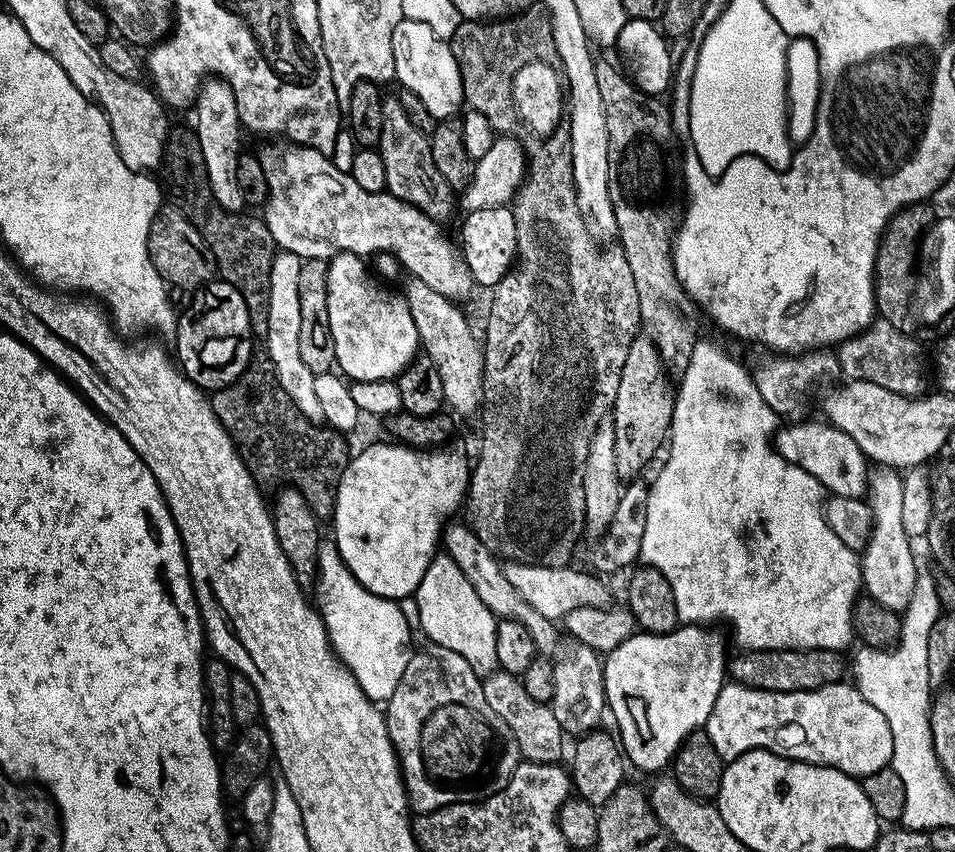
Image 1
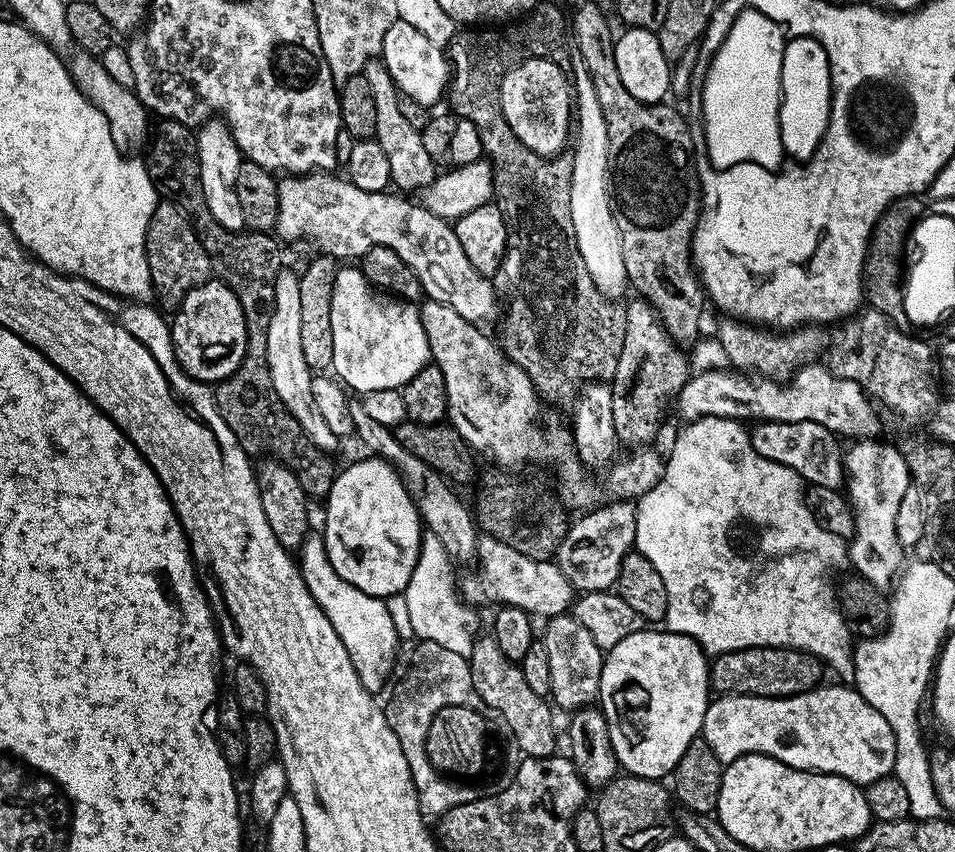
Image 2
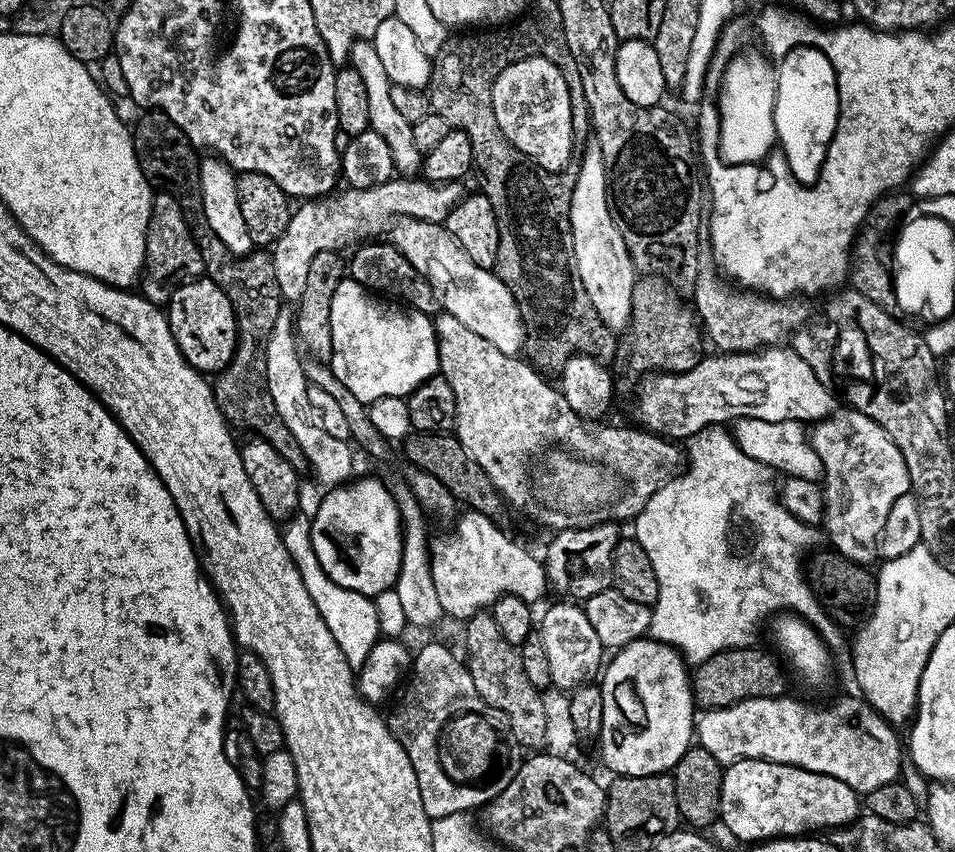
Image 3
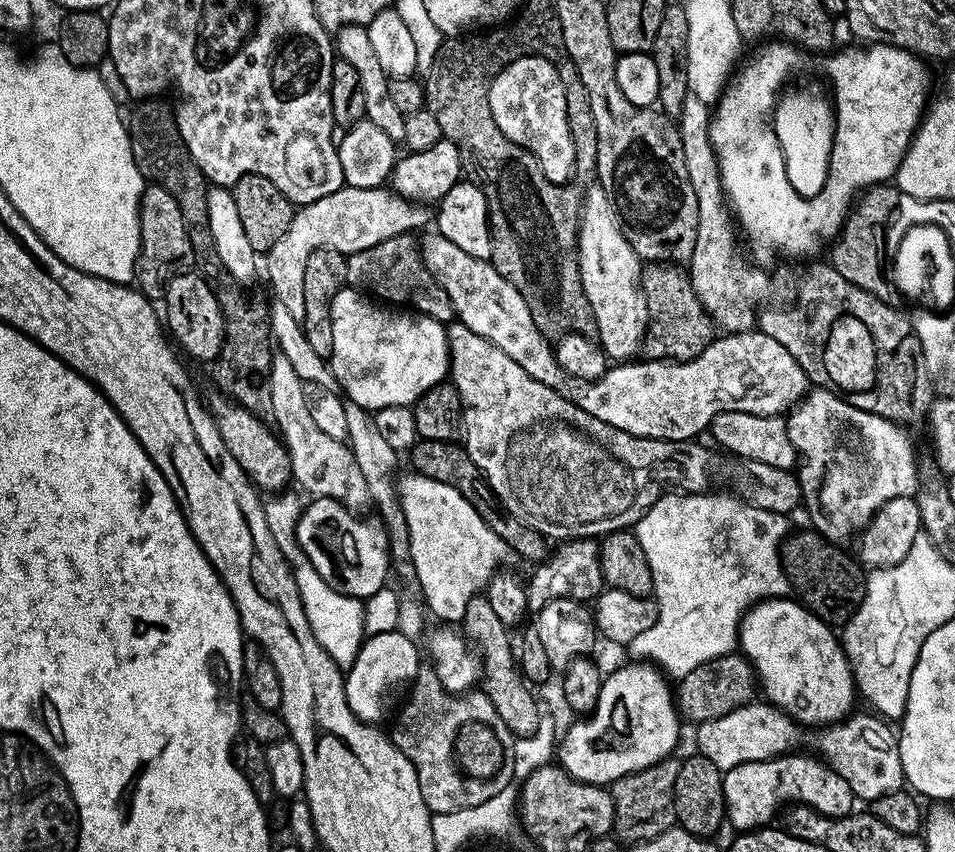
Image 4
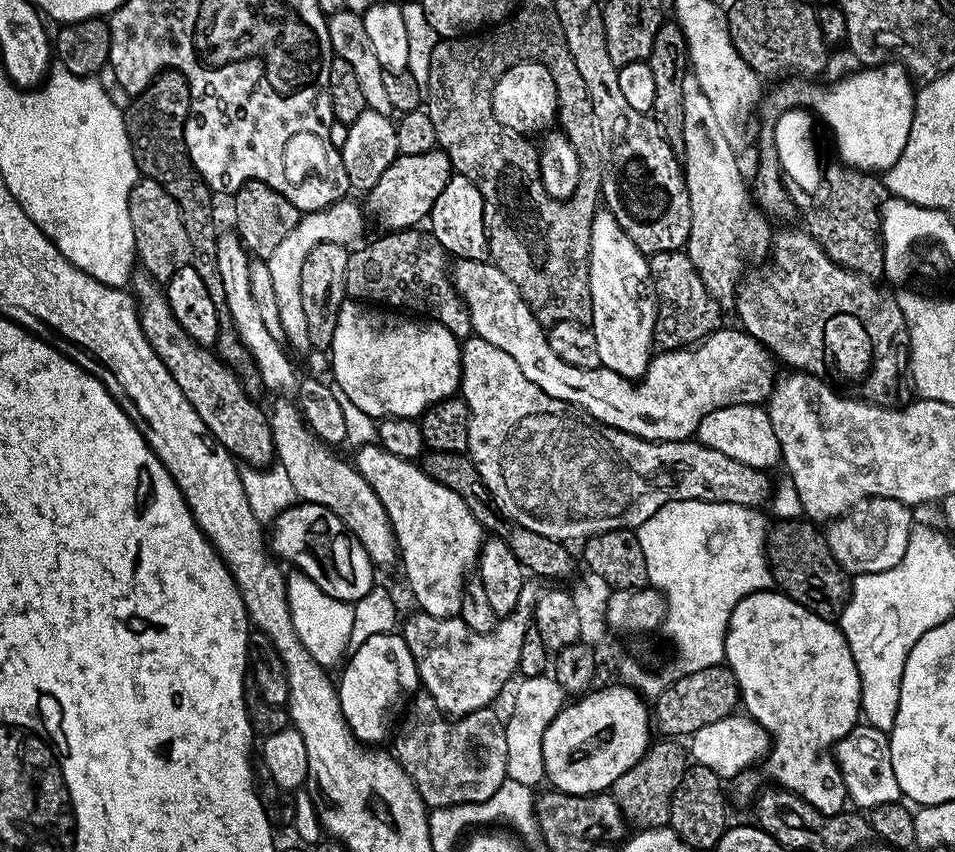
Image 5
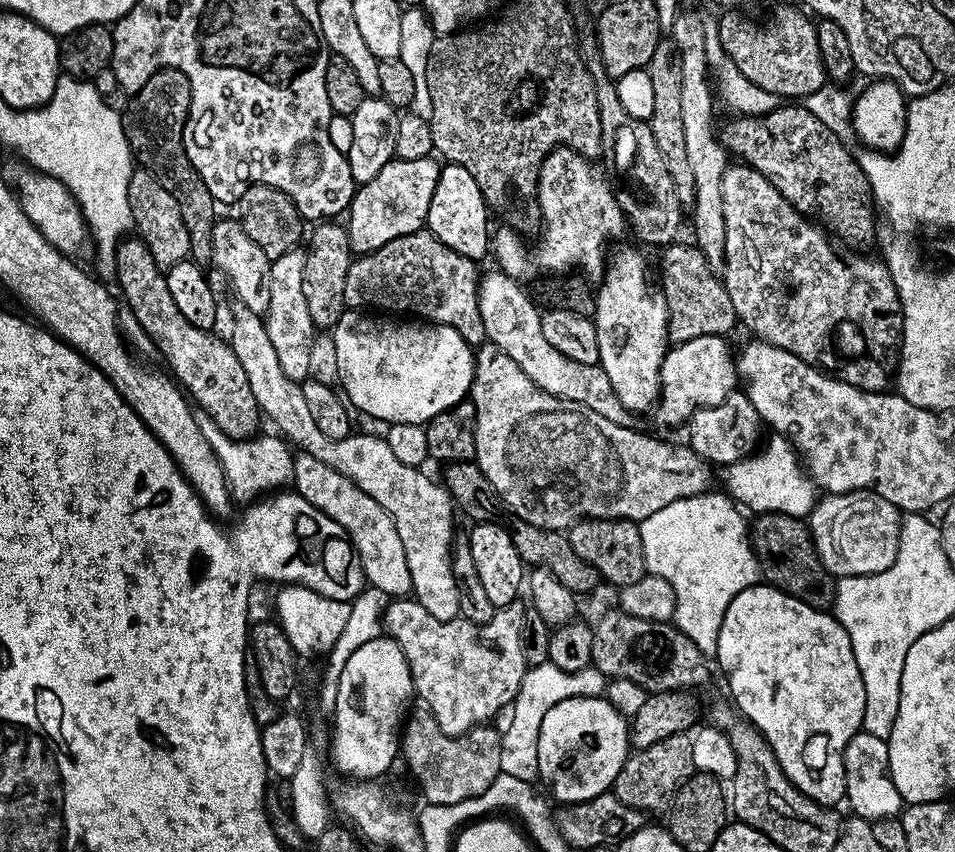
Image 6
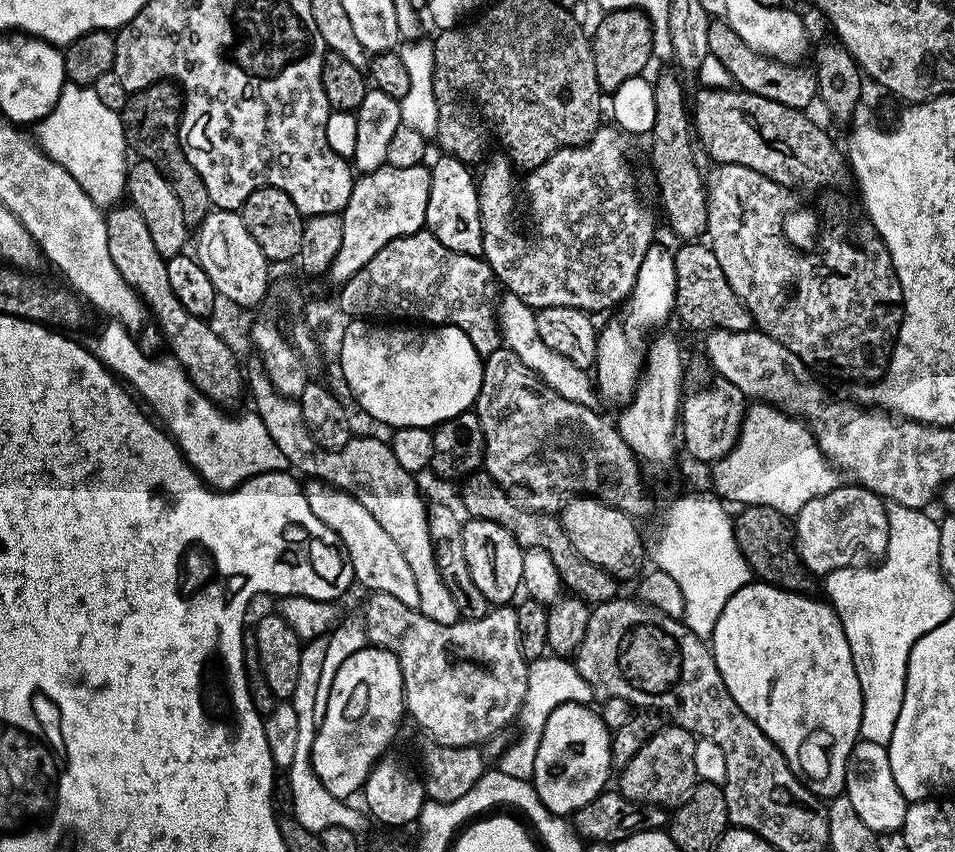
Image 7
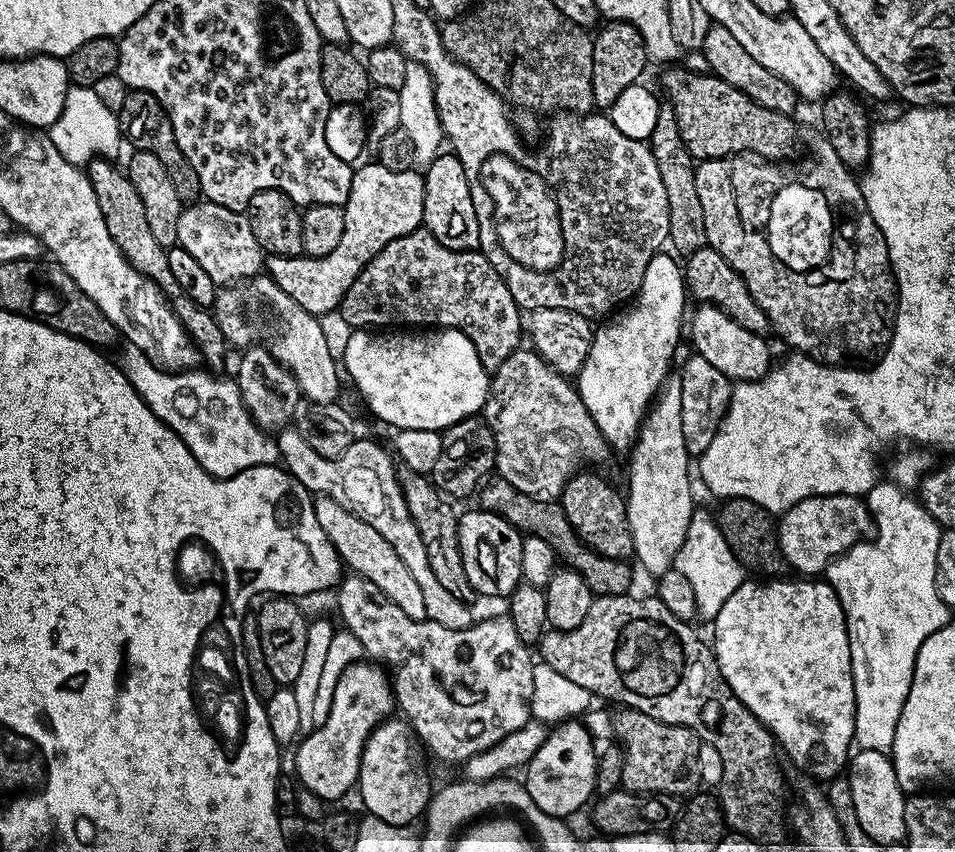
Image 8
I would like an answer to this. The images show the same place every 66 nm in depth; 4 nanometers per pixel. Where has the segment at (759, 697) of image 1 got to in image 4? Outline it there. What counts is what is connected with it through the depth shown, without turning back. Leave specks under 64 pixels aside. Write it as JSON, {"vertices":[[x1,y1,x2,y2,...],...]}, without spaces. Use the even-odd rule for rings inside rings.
{"vertices":[[753,702,726,714,722,718,708,720,696,731,699,755,705,756,714,766,727,770,739,764,749,764,759,760,774,760,778,756,791,753,796,744,796,724,779,707],[876,714,852,715,845,715,843,720,819,729,820,737,816,744,820,747,819,755,824,763,848,783,857,801,870,802,874,798,882,798,882,794,901,791,906,781,900,761,900,741,893,725]]}

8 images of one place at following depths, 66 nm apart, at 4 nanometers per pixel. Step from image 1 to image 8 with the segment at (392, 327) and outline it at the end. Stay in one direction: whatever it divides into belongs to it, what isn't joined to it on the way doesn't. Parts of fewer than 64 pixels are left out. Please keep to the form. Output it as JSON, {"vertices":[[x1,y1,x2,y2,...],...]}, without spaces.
{"vertices":[[445,328,443,330,404,330,404,331,400,331,400,330,353,330,349,336,349,341,346,345,345,354,344,354,344,358,342,361,342,368,343,368,343,371,346,373,346,376,347,376,346,371,348,371,348,376,350,379,352,379,353,386,356,387,358,391,360,391,360,394,358,393,359,399,361,401,363,401,364,399,365,402,368,403,369,410,372,411,374,415,376,415,374,416,375,419,377,421,384,421,386,423,392,423,398,429,409,428,410,430,434,430,435,432,440,432,441,430,450,427,451,424,457,424,457,422,460,421,462,418,466,418,467,416,477,415,477,413,479,413,481,409,483,409,485,405,487,405,488,403,488,385,490,383,489,369,484,368,482,366,482,362,478,358,478,354,474,350,474,342,470,342,470,338,466,338,466,334,464,332,458,332,456,331,455,328]]}

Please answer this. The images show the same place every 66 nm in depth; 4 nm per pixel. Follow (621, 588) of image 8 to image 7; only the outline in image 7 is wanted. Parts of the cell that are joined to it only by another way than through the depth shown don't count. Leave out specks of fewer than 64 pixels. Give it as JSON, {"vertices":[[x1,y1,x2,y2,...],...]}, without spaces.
{"vertices":[[483,470,471,472,469,476,464,477,459,488,460,500,464,503,464,508,468,511,467,515,471,519,498,522,498,526,510,530,512,537,525,550,530,548,546,550,546,554,550,554,550,559,554,561,554,566,558,566,558,574,562,578,564,588,571,595,580,597,590,606,605,604,617,599,618,581,610,574,606,574,602,566,594,566,594,562,582,558,582,554,574,550,570,538,566,538,566,530,555,515,547,512,531,512,529,508,514,503,506,494,506,490,502,490,502,486,494,482,492,475]]}

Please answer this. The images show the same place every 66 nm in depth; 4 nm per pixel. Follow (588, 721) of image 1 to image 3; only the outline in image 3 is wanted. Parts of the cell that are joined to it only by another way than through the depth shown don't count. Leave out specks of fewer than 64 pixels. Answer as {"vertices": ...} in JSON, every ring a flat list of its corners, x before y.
{"vertices":[[562,602,566,604,552,604,544,612,544,617,539,617,538,631,542,638,542,646,546,646,546,659,550,661,550,678,552,687,563,690,581,688,583,684,595,681,602,668,600,659,606,656,606,649,602,642,598,642,598,633,594,626,590,626,590,618,586,618,583,607,576,602]]}

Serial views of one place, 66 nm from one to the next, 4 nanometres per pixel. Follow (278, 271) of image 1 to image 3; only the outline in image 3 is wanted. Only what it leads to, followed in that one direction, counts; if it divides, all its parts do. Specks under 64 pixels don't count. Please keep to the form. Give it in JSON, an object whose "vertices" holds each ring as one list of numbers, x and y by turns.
{"vertices":[[281,310,278,314,278,322,274,322,270,342,266,346,266,382,270,386,270,398,274,398,274,406,278,414,282,414,282,422,286,422,286,430,294,434,307,467,309,469,312,467,317,482,324,484,323,486,347,484,354,476,352,473,353,445,349,441,333,438,327,432,326,426,322,426,322,418,318,418,314,406,310,406,309,382,302,370,301,355,293,313]]}

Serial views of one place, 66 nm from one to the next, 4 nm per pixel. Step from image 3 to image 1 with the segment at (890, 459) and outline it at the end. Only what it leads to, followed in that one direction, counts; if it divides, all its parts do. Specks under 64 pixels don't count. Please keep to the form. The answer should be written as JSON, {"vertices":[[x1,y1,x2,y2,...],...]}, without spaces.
{"vertices":[[876,466,868,478,866,503,872,510,872,536,860,556,860,579,862,588,871,599,883,608,900,614,908,607,910,598,916,593,916,556,912,553,913,541,902,530,902,486,901,473,894,468]]}

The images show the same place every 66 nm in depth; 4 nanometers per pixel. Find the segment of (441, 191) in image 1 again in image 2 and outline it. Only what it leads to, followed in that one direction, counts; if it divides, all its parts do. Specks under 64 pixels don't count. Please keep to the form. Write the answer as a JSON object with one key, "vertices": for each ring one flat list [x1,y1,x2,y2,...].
{"vertices":[[379,59,369,62,362,75,370,82,370,91,374,93,374,111,378,117,375,139,382,146,387,160,390,161,390,174,392,184,405,193,429,188,436,181,438,175,438,164,430,158,426,151,426,146,422,146,420,129,415,124,406,122,406,118,398,110,398,98,401,91,396,87,396,83,390,78,388,68]]}

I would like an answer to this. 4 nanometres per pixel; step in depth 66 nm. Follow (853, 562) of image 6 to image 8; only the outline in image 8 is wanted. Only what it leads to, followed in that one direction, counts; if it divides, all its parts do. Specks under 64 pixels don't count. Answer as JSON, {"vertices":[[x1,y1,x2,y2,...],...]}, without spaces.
{"vertices":[[811,496,810,498,806,498,802,502,798,502,794,506,790,506,789,508,782,513,778,520,778,527,775,529,776,533,776,543,780,546,780,552,784,555,784,563,787,565,789,569,793,568,796,571,796,574,799,574,804,578,816,578,821,575,827,569,828,565,832,563,832,561,837,560,843,552,848,552,852,549,852,547,856,544,859,544,871,537,874,532,874,521,872,518,872,512,868,509,867,503,861,497,858,496]]}

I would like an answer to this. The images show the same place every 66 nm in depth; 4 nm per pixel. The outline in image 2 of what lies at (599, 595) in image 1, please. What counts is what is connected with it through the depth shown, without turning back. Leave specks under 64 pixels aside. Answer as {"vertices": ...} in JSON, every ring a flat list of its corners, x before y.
{"vertices":[[487,534,479,537,476,560,480,564,476,576,462,584,462,595,473,606,480,606,483,600,497,600,497,605,521,608,536,618,551,618,565,615,574,603,574,589,552,560,535,560]]}

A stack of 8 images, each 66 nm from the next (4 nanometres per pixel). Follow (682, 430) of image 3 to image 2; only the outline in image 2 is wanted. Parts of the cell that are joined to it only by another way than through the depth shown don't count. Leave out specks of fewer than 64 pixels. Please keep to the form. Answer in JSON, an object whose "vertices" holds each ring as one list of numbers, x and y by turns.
{"vertices":[[809,362,797,368,787,382,780,383,767,378,752,379,739,370,697,372,684,384,674,408,680,411,684,422,700,420,704,416,741,422,748,422,748,419,752,422,777,420,779,424,818,422,818,426,826,426,826,430,840,438,872,438,880,428,877,409,868,395,856,382,838,379,820,362]]}

